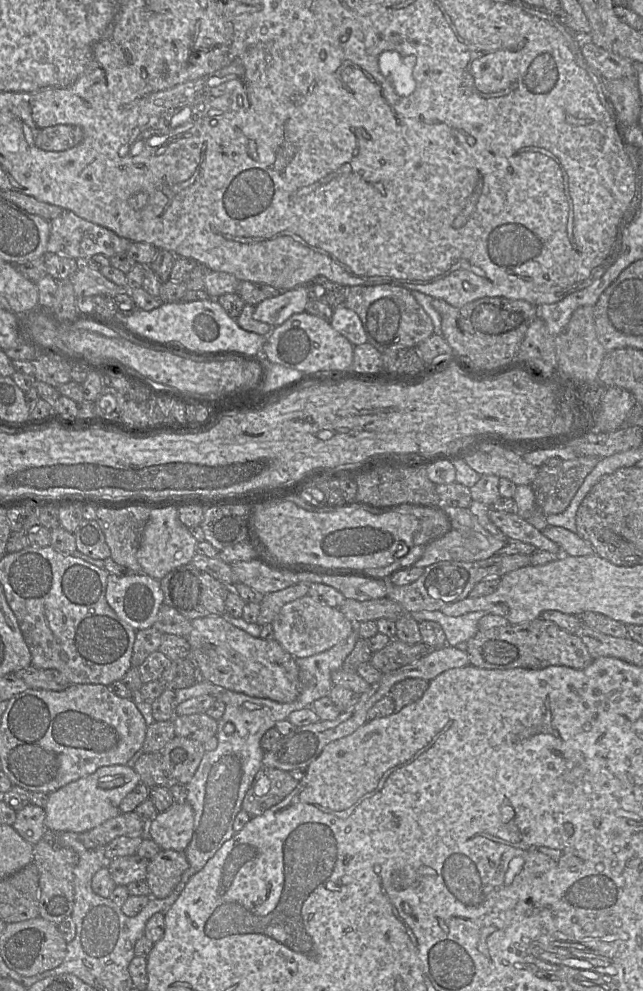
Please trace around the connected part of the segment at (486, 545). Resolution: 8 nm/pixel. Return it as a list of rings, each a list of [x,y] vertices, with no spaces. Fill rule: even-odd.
[[[439,501],[439,506],[447,516],[450,522],[450,530],[442,537],[435,539],[425,546],[424,553],[422,557],[416,561],[414,566],[426,568],[434,563],[441,561],[478,561],[487,559],[499,552],[507,543],[507,541],[502,541],[495,538],[488,531],[486,531],[478,522],[477,518],[471,513],[469,508],[459,508],[452,507],[448,505],[442,505]]]

